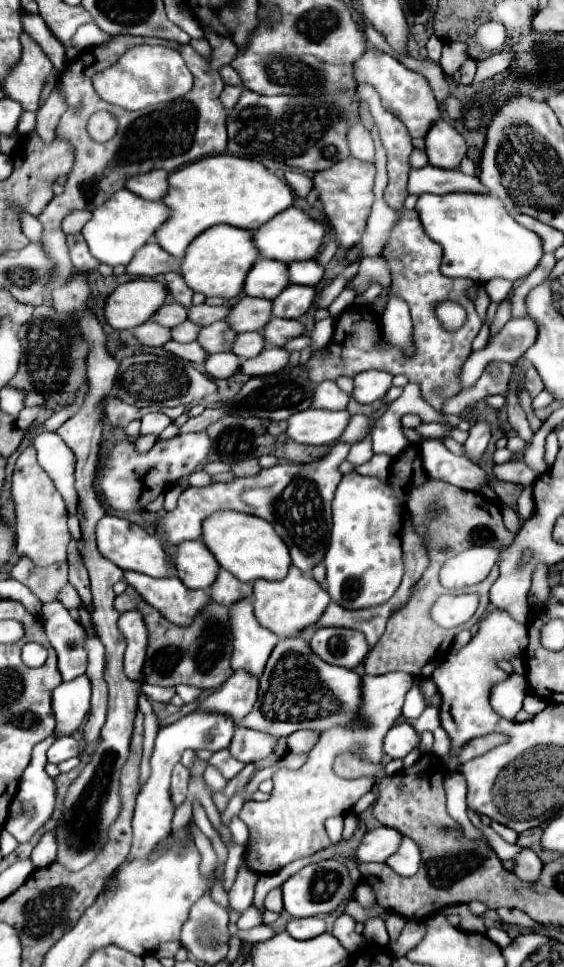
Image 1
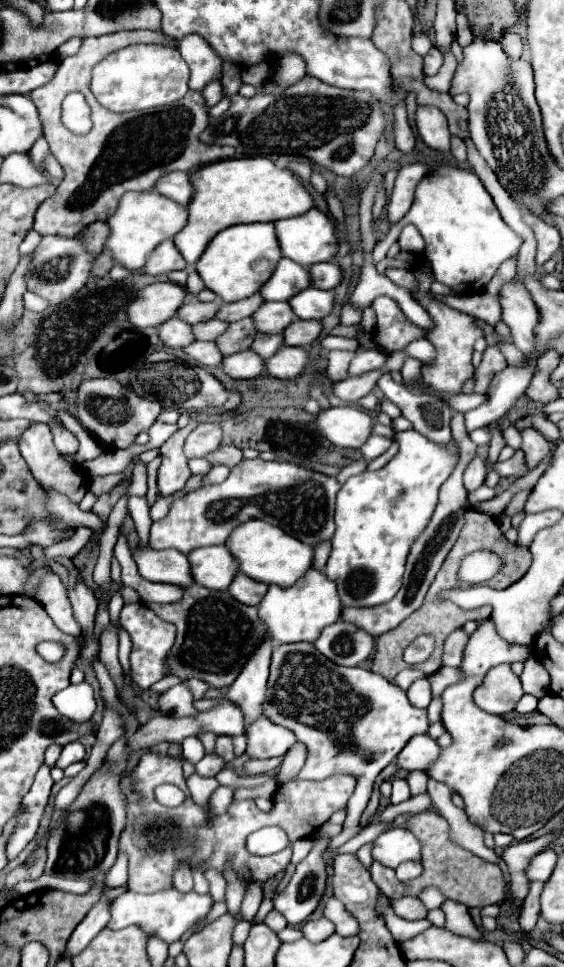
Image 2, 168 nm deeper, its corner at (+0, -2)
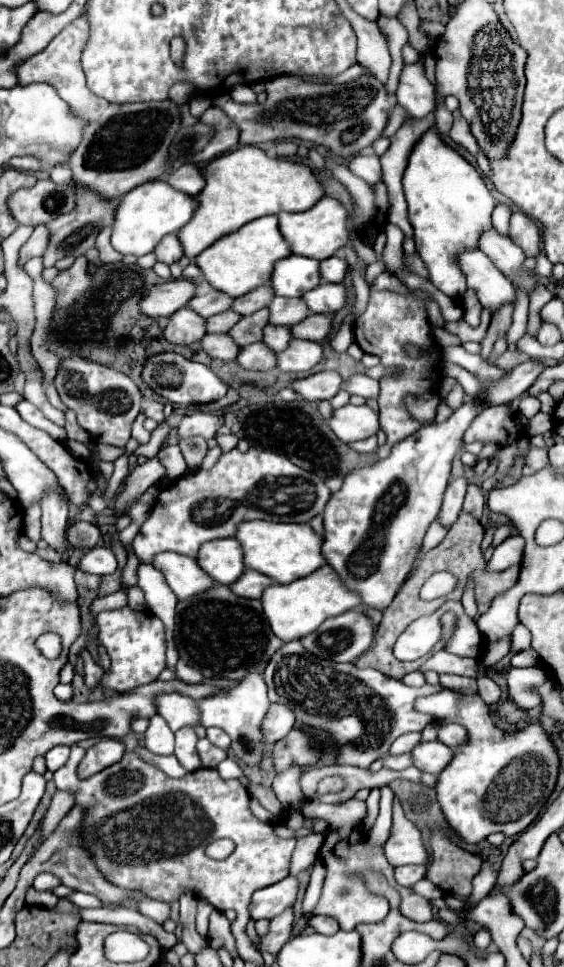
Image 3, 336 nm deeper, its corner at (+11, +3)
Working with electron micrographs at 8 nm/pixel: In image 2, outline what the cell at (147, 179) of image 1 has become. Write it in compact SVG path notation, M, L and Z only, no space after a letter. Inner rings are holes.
M174 171L164 175L158 183L156 183L156 191L164 197L170 197L182 205L188 205L192 195L194 195L194 187L190 183L190 175L182 173L182 171Z

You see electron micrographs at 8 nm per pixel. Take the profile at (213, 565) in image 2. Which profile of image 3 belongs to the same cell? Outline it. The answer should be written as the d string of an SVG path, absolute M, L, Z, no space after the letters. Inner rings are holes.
M235 538L211 540L199 548L197 564L205 574L209 574L217 584L233 584L245 570L243 552Z

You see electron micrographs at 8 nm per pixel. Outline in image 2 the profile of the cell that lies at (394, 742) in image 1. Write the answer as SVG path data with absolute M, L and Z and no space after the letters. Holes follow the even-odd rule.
M430 735L412 737L396 757L398 765L406 771L428 771L430 765L440 757L440 745Z

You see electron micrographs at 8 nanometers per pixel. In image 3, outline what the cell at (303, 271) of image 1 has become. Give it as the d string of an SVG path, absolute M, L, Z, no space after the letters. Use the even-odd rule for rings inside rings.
M331 256L319 264L319 272L323 282L341 282L347 272L347 262L337 256Z

